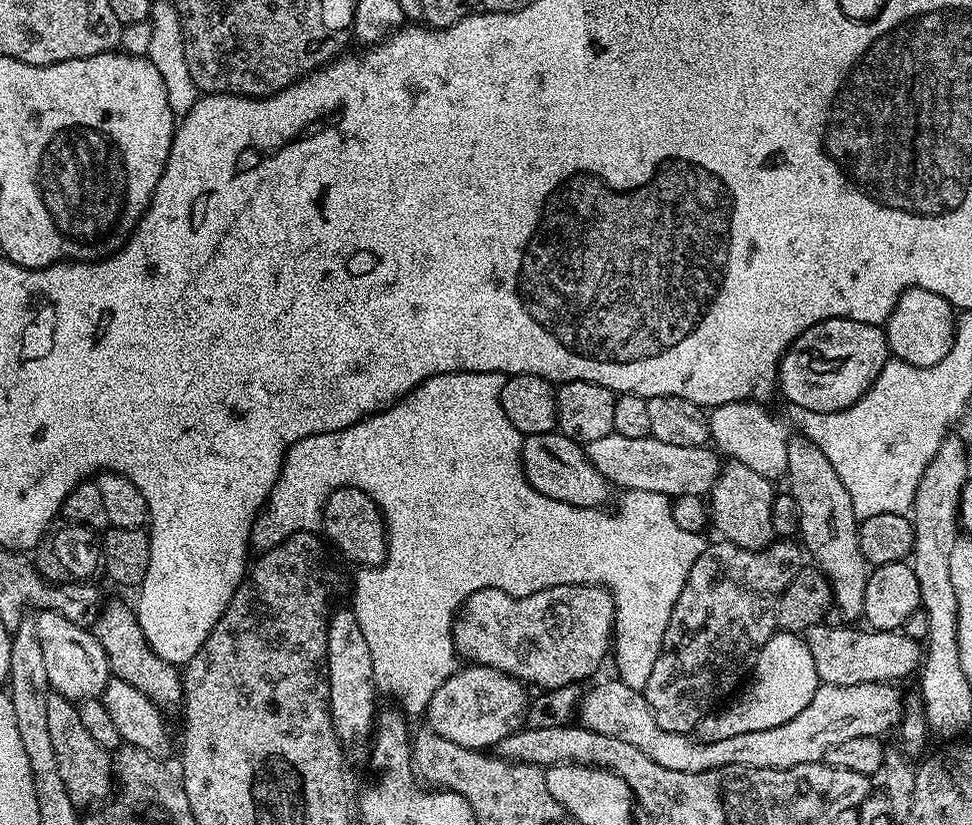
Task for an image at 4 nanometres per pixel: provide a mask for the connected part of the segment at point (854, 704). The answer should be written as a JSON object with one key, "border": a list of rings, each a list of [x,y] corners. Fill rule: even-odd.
{"border":[[[619,678],[595,684],[589,692],[583,693],[578,705],[579,723],[598,734],[610,734],[622,742],[630,742],[630,746],[638,746],[646,758],[654,758],[654,762],[666,770],[705,772],[735,764],[747,768],[793,768],[814,764],[823,761],[838,742],[863,736],[883,737],[883,732],[892,727],[893,731],[906,715],[895,683],[821,684],[814,698],[810,698],[810,706],[806,706],[798,718],[790,718],[790,722],[782,722],[782,726],[774,726],[774,730],[754,730],[751,734],[734,734],[734,738],[703,741],[682,732],[662,730],[662,726],[654,722],[643,691],[631,689]]]}

